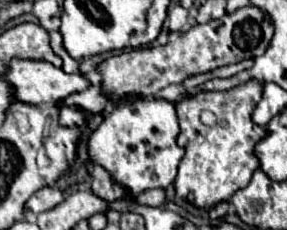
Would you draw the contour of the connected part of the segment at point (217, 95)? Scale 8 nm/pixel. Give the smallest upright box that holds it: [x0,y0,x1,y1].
[175,79,267,209]

